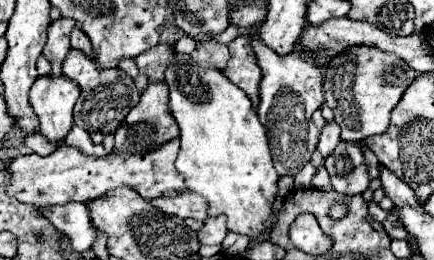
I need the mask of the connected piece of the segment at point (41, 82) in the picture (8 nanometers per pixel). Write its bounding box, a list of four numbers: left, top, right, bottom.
[29,76,79,144]

